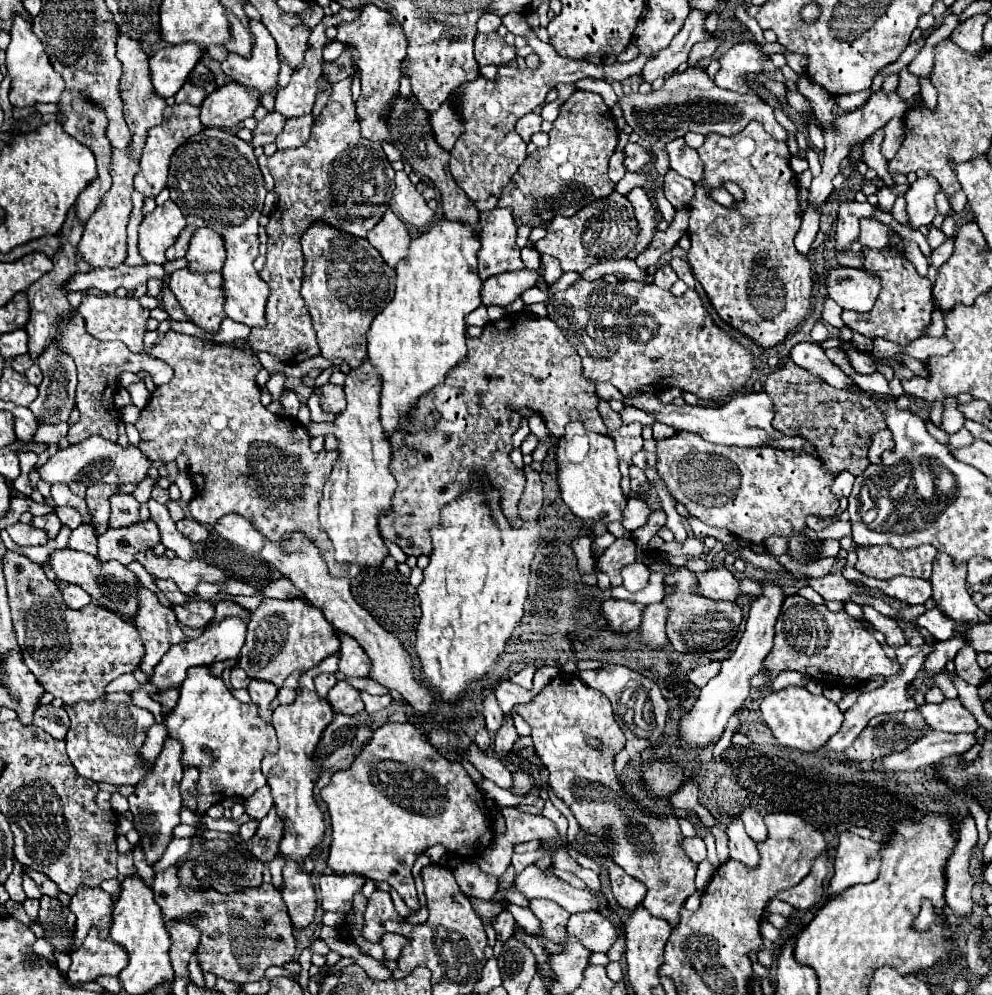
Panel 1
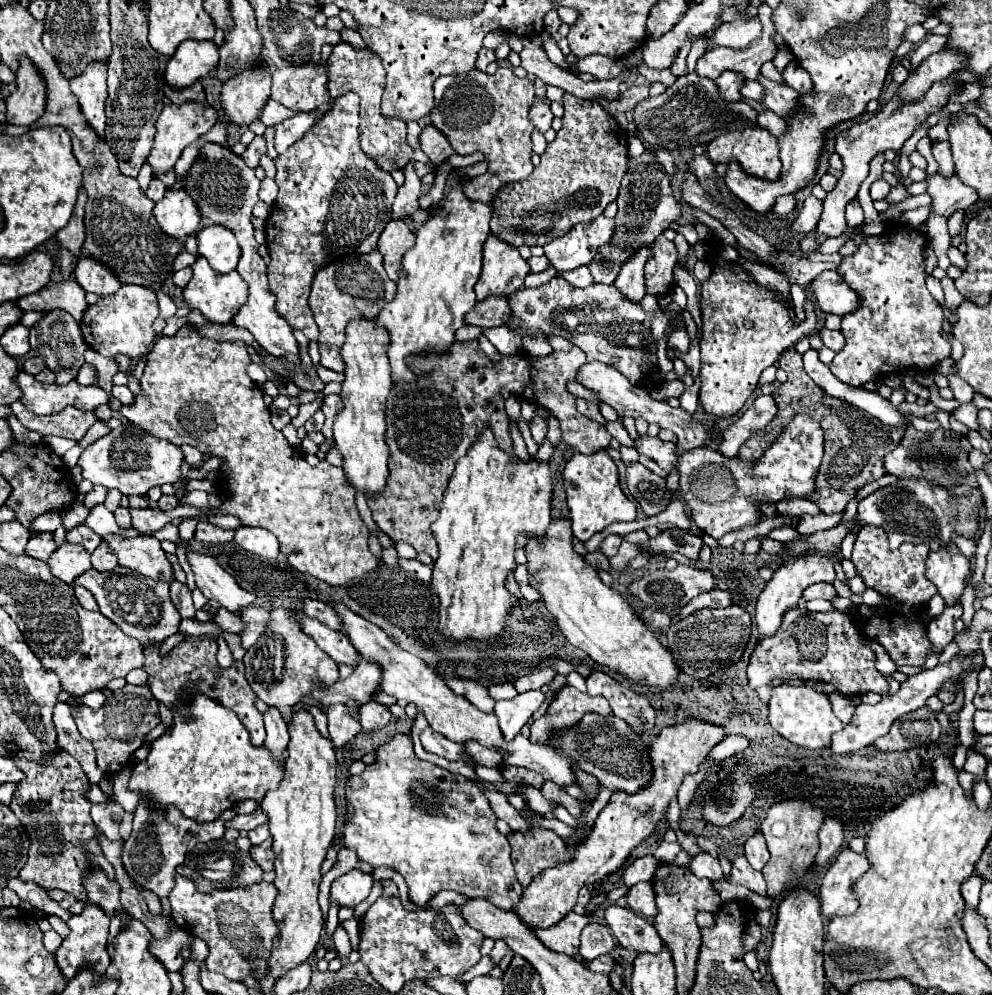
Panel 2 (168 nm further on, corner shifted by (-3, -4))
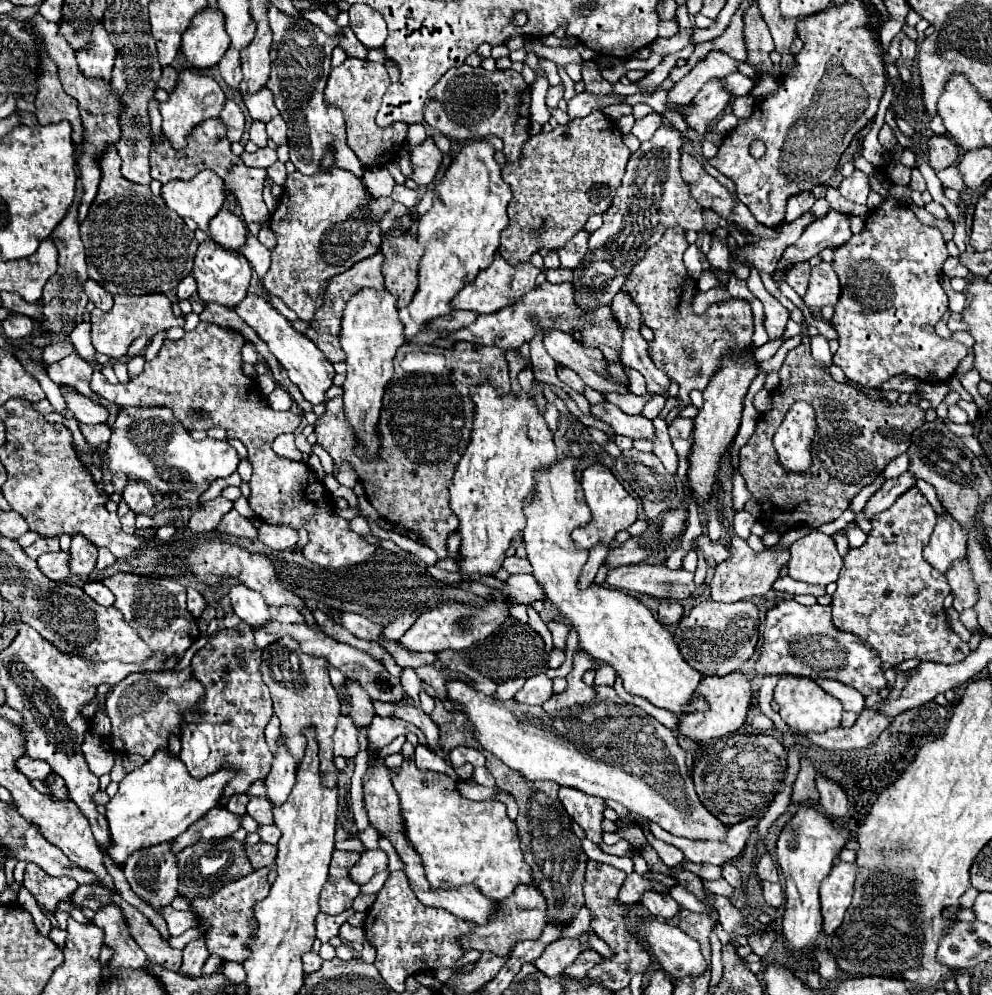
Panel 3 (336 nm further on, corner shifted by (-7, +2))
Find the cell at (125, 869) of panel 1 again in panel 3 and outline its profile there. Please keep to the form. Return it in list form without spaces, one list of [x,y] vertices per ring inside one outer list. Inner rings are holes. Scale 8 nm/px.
[[[165,907],[163,917],[165,917],[169,934],[174,937],[193,927],[193,921],[197,921],[193,911],[175,911],[173,907]]]

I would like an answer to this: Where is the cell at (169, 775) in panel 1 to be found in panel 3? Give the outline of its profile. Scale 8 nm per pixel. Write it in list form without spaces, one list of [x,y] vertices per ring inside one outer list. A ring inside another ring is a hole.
[[[171,843],[169,845],[153,845],[153,849],[139,849],[129,857],[129,861],[123,865],[123,873],[127,877],[129,887],[135,891],[137,897],[141,897],[147,905],[151,905],[157,913],[171,905],[171,901],[177,895],[177,857],[171,853]]]

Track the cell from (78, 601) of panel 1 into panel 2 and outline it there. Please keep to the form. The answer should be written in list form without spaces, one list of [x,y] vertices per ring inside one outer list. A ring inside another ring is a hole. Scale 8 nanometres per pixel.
[[[75,587],[75,597],[77,601],[81,603],[83,609],[89,609],[89,611],[97,611],[97,603],[93,603],[93,595],[85,589],[85,587]]]

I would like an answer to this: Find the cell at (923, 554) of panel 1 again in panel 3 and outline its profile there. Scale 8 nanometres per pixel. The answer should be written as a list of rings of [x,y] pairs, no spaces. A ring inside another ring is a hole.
[[[913,487],[903,493],[887,511],[875,515],[871,519],[873,527],[867,535],[867,541],[857,549],[849,549],[843,557],[845,565],[837,579],[837,591],[833,593],[831,601],[833,623],[837,625],[837,629],[851,631],[853,635],[867,641],[889,665],[899,665],[901,661],[913,657],[949,665],[959,663],[969,655],[969,645],[961,641],[961,637],[951,629],[947,621],[943,599],[947,597],[947,593],[951,593],[951,589],[945,581],[945,575],[937,573],[937,569],[933,569],[933,565],[923,559],[923,547],[933,533],[935,521],[937,515],[933,513],[933,507],[925,499],[925,495],[917,487]]]

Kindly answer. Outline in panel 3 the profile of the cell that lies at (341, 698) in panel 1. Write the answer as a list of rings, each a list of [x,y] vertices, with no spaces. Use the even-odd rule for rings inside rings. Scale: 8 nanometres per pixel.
[[[341,715],[335,735],[335,755],[343,757],[343,759],[353,759],[359,753],[359,743],[357,743],[357,729],[353,729],[353,721],[349,721],[349,717]]]

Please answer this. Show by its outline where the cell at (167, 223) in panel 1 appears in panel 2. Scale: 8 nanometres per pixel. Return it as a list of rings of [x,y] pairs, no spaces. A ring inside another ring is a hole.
[[[167,191],[165,197],[155,205],[153,217],[167,237],[181,243],[199,231],[201,221],[197,207],[193,207],[193,201],[189,195],[185,195],[185,191]]]

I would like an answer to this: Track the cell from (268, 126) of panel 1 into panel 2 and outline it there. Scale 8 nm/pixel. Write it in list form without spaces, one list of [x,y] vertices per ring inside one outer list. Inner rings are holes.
[[[257,135],[257,137],[251,141],[251,145],[245,149],[243,159],[245,159],[245,163],[249,163],[249,167],[253,167],[253,169],[255,169],[255,167],[259,165],[259,157],[261,157],[265,151],[267,151],[265,137]]]

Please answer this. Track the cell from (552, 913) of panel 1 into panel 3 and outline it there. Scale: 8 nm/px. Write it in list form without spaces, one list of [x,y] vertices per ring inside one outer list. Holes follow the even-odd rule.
[[[557,939],[547,945],[543,955],[537,961],[533,961],[533,965],[547,977],[555,977],[563,973],[563,969],[569,967],[581,951],[583,949],[577,939]]]

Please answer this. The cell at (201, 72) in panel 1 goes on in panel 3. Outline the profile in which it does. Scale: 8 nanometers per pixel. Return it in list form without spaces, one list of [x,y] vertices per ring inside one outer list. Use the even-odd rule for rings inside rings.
[[[165,67],[161,77],[159,77],[159,81],[157,81],[157,87],[165,89],[167,93],[171,93],[175,89],[175,85],[177,85],[177,71],[173,67]]]

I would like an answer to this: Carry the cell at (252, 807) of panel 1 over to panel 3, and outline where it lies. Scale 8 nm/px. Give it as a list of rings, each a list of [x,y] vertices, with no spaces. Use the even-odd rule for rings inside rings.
[[[211,809],[205,817],[201,817],[201,821],[197,821],[197,825],[191,825],[185,833],[181,833],[181,837],[175,837],[171,841],[171,851],[179,853],[185,847],[201,841],[201,839],[219,839],[219,837],[229,837],[231,833],[237,831],[239,825],[239,815],[229,813],[227,809]]]

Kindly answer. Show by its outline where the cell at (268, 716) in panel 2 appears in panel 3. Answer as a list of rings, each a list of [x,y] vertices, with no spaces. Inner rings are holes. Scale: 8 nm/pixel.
[[[279,739],[279,753],[273,759],[273,767],[269,777],[265,779],[265,791],[267,791],[267,801],[271,805],[283,805],[295,785],[295,775],[297,775],[297,763],[289,753],[285,753],[285,745]]]

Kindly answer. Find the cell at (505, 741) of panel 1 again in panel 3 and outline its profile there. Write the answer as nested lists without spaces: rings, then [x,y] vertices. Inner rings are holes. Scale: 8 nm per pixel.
[[[535,675],[529,677],[523,689],[515,695],[515,701],[527,703],[527,705],[543,705],[553,695],[553,683],[547,675]]]

